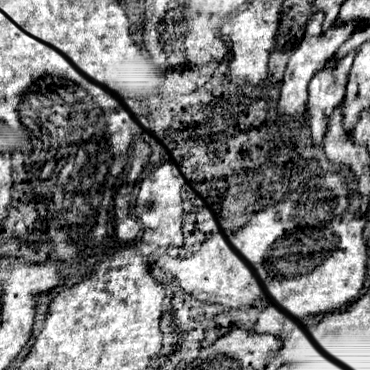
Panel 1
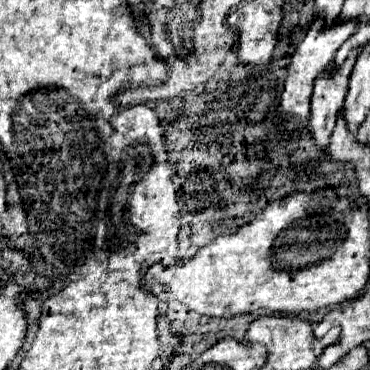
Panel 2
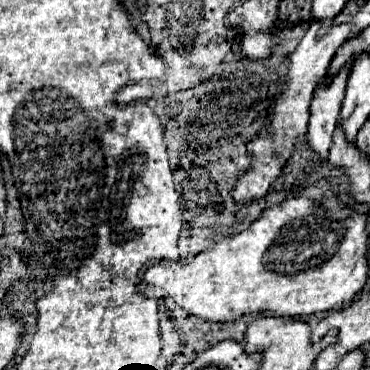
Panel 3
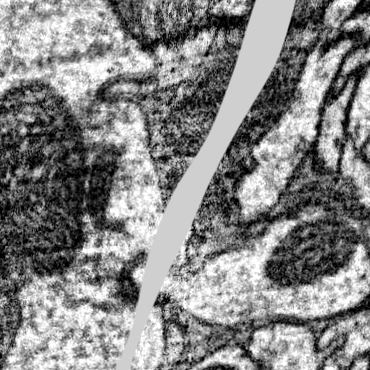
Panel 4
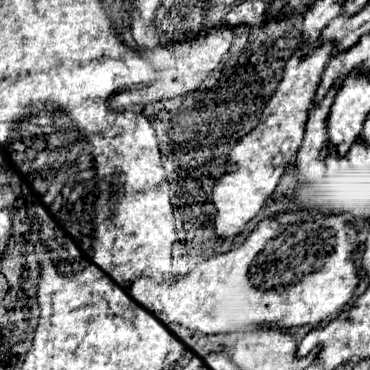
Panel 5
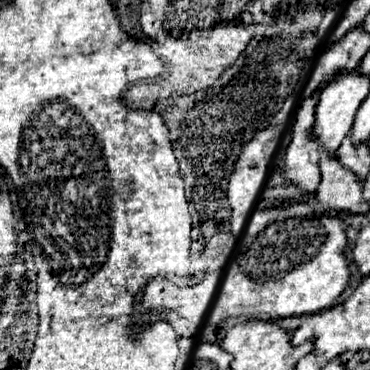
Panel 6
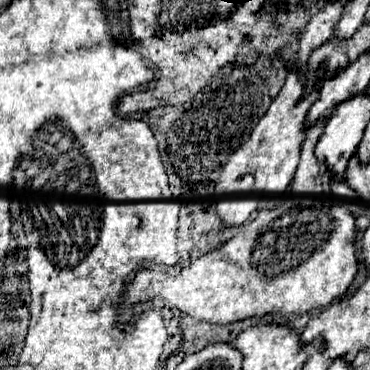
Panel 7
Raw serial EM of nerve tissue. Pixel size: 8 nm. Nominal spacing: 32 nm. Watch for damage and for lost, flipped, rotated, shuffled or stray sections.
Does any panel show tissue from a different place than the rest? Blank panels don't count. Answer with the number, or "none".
none

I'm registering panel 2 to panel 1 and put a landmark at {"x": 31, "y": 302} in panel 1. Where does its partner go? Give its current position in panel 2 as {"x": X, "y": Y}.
{"x": 27, "y": 306}

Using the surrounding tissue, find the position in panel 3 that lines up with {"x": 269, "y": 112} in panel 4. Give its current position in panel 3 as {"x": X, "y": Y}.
{"x": 258, "y": 108}

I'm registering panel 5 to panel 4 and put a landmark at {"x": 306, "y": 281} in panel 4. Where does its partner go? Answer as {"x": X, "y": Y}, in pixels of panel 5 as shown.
{"x": 289, "y": 283}

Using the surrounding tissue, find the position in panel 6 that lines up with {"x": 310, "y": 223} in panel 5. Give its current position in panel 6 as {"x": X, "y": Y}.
{"x": 302, "y": 214}

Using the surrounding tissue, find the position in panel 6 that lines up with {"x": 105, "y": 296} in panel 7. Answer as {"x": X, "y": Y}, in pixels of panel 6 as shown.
{"x": 113, "y": 312}

